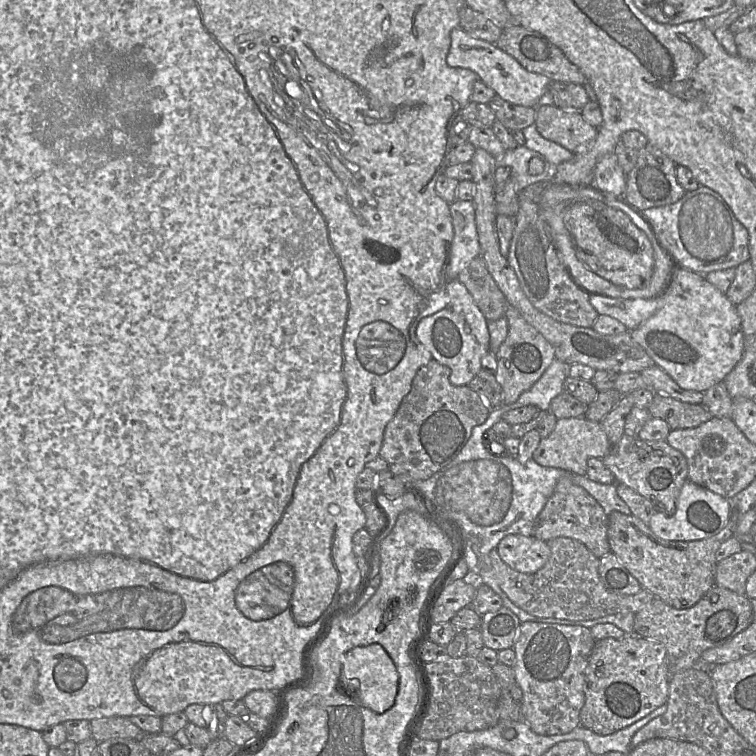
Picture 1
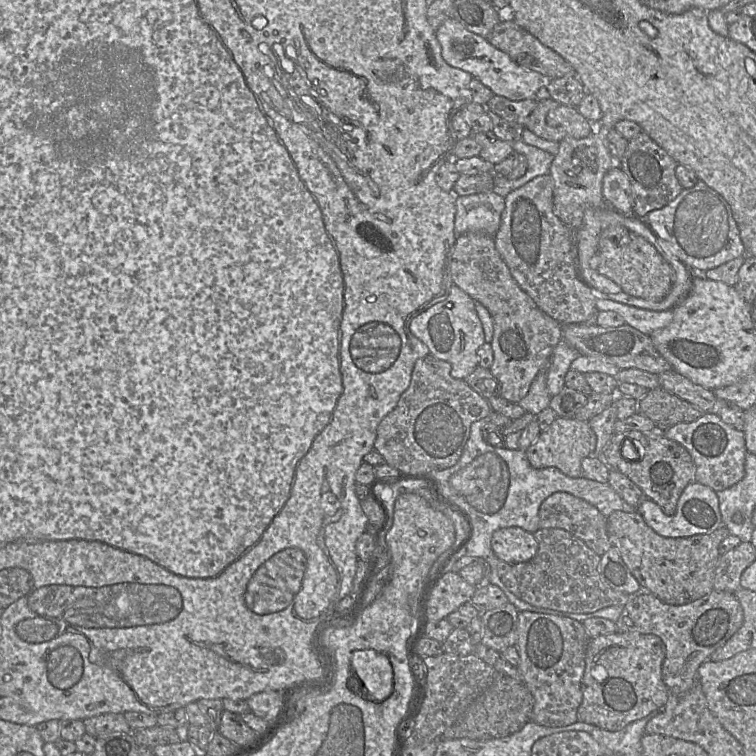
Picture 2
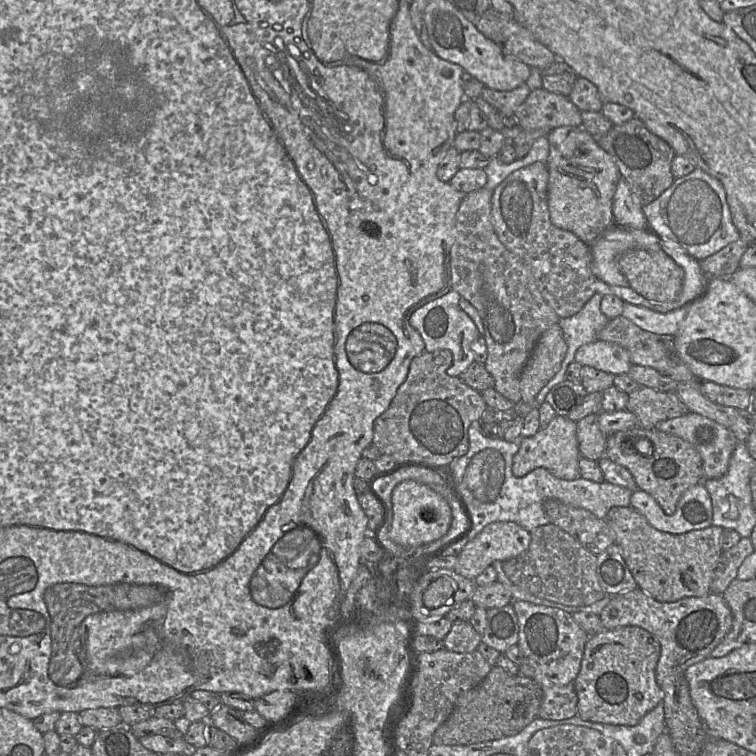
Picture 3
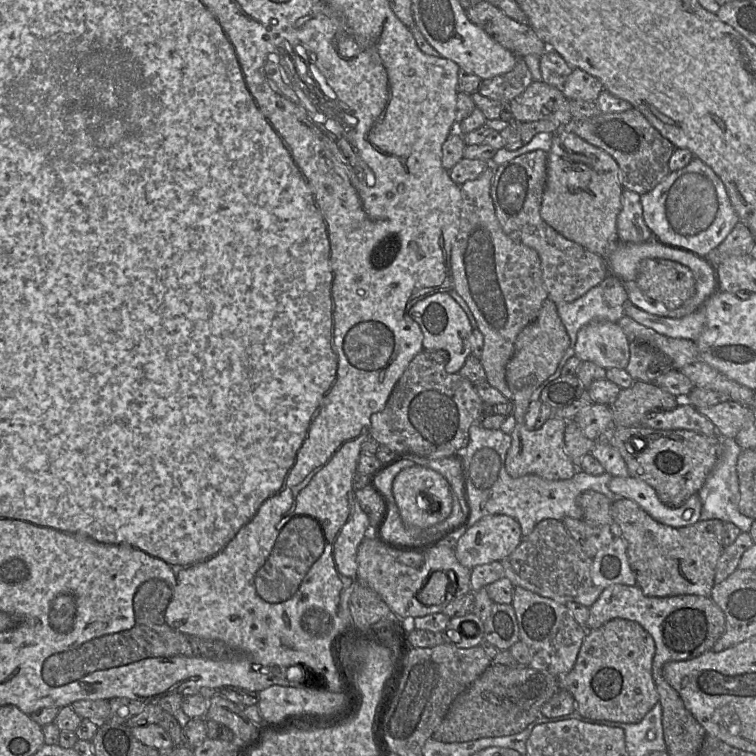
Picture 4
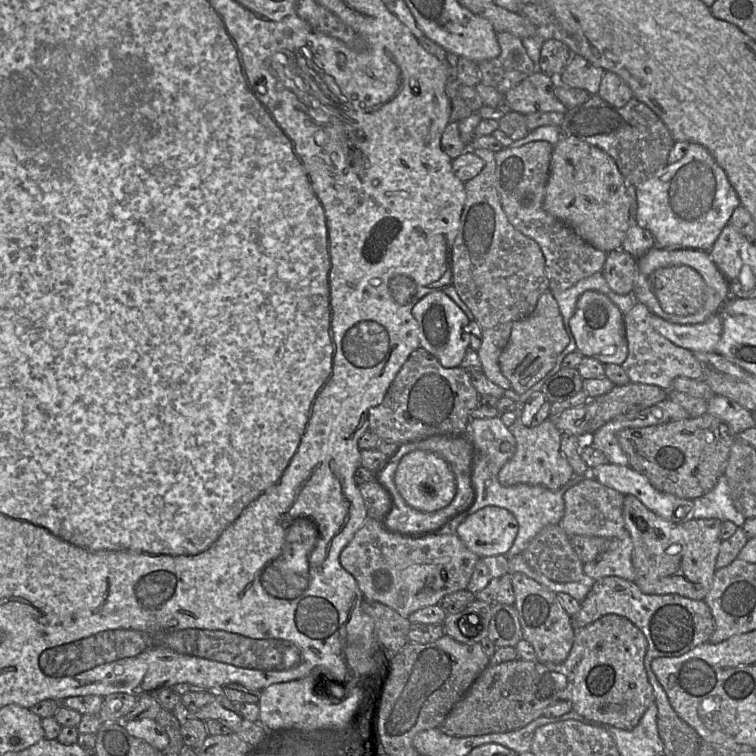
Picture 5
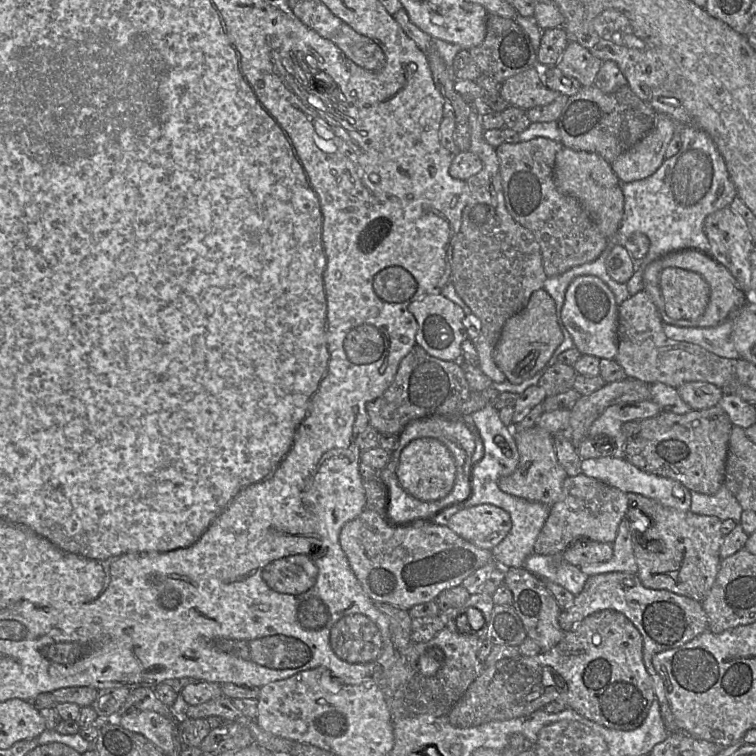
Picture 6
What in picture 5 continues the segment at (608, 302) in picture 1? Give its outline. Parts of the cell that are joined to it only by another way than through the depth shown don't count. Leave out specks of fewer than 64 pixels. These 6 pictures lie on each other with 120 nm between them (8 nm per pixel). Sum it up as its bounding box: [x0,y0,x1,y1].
[650,313,723,352]

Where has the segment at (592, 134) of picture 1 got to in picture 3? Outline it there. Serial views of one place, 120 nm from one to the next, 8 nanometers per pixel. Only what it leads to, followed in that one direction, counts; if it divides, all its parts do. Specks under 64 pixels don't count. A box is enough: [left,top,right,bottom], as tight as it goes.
[514,88,582,132]

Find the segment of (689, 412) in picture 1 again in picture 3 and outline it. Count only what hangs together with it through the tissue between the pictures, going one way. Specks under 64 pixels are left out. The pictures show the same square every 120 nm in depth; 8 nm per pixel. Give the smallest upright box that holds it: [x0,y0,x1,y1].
[626,386,689,429]

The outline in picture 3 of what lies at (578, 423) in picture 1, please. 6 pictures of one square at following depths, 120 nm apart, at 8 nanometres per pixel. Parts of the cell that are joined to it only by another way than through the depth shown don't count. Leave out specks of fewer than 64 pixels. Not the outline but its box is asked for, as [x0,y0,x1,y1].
[512,416,580,480]

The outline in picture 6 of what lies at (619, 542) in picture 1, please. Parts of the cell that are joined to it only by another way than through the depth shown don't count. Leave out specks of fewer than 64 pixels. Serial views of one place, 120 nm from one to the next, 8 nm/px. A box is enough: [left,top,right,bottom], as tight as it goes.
[626,493,724,602]

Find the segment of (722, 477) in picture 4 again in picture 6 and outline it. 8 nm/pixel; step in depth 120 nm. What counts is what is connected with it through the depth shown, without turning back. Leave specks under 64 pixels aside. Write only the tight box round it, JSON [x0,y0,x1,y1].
[690,484,743,524]

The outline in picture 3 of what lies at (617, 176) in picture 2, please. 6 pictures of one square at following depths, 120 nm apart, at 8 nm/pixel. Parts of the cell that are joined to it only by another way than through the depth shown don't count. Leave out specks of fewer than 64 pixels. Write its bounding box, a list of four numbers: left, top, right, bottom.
[612,177,648,230]

